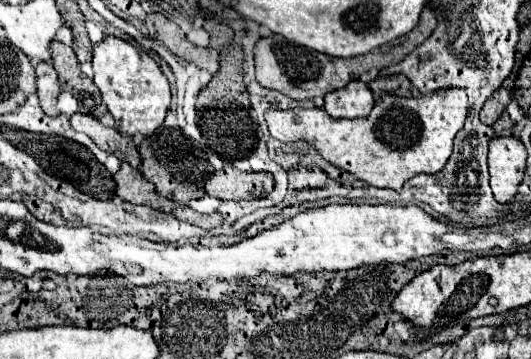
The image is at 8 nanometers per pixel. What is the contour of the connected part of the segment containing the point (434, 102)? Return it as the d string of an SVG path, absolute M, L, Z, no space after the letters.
M447 88L445 92L433 92L433 96L417 96L417 98L401 98L383 94L375 98L375 108L367 118L361 120L333 120L323 110L311 108L311 110L269 110L265 112L269 134L281 142L295 142L295 140L307 140L313 144L319 154L329 160L331 164L355 174L357 178L365 180L371 186L377 188L391 188L401 190L403 184L417 176L417 174L437 174L447 164L451 152L453 152L453 138L463 128L467 118L467 96L459 88Z

